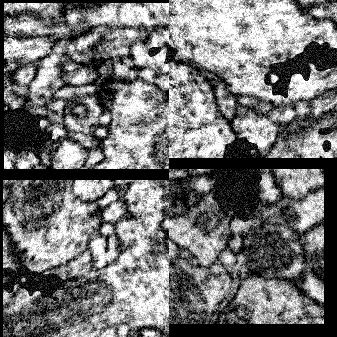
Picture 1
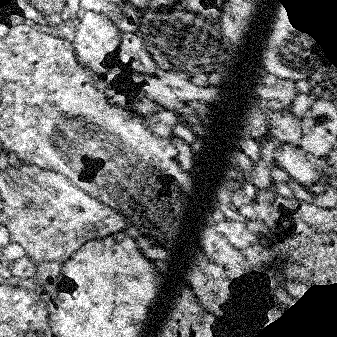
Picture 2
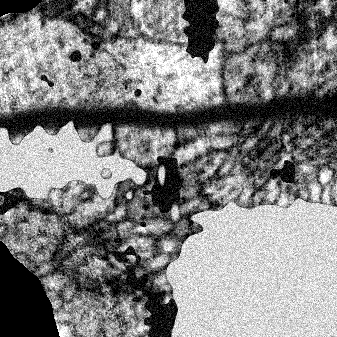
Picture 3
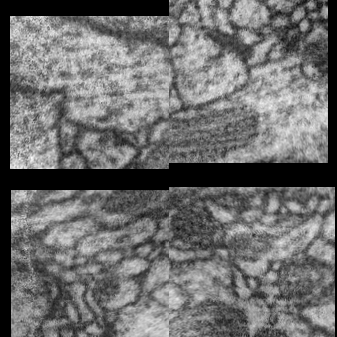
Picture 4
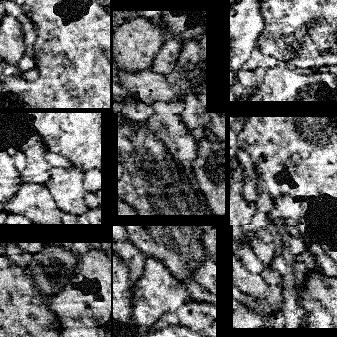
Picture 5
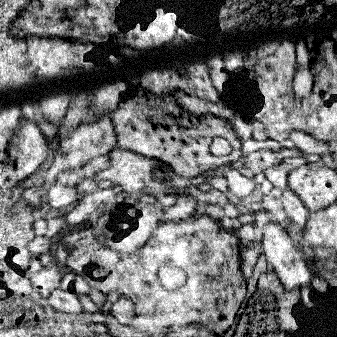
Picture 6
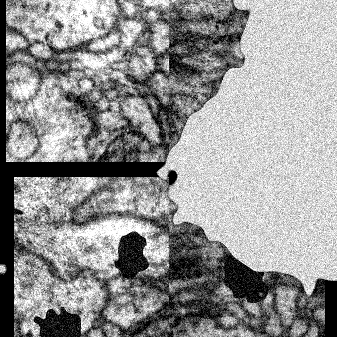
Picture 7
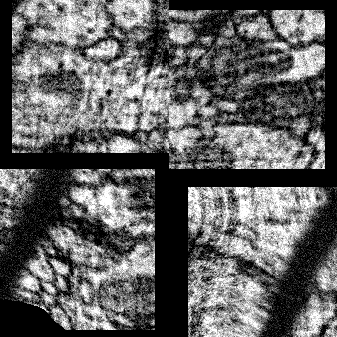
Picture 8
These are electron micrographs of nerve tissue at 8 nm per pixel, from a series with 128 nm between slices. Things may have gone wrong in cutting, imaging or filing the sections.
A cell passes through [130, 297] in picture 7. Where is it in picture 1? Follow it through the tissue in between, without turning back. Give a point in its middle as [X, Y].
[255, 135]

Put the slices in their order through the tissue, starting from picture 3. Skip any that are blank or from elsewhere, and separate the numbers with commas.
3, 8, 1, 2, 4, 5, 6, 7

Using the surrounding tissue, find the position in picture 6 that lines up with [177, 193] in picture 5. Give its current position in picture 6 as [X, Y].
[151, 131]

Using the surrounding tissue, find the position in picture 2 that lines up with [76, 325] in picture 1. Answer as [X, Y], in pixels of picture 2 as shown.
[106, 132]

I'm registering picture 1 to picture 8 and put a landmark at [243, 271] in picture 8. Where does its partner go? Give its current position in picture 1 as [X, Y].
[195, 75]

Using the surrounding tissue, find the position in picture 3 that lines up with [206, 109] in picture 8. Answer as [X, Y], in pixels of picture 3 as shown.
[323, 170]

